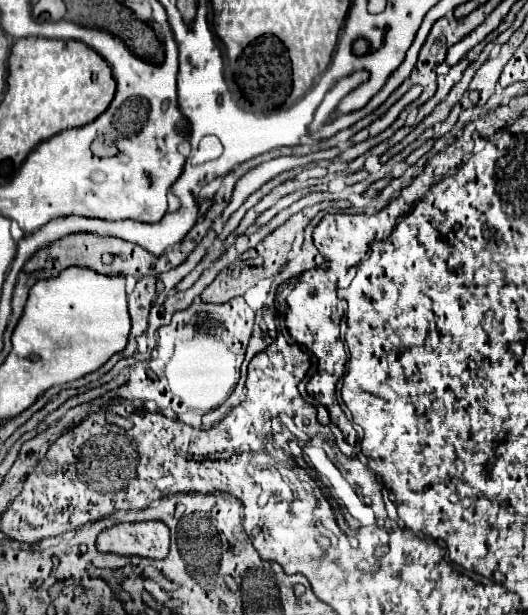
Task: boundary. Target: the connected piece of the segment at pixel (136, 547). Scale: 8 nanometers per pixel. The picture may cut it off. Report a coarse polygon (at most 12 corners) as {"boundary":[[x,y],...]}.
{"boundary":[[160,520],[116,524],[96,540],[100,552],[144,558],[168,554]]}

